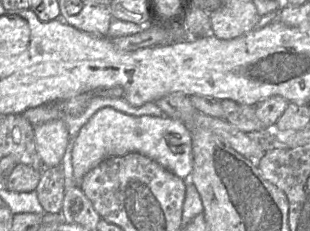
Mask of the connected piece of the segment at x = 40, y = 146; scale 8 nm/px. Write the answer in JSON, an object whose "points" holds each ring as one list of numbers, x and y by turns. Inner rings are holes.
{"points":[[51,120,34,127,35,143,43,168,60,165,68,145,68,130,62,120]]}

